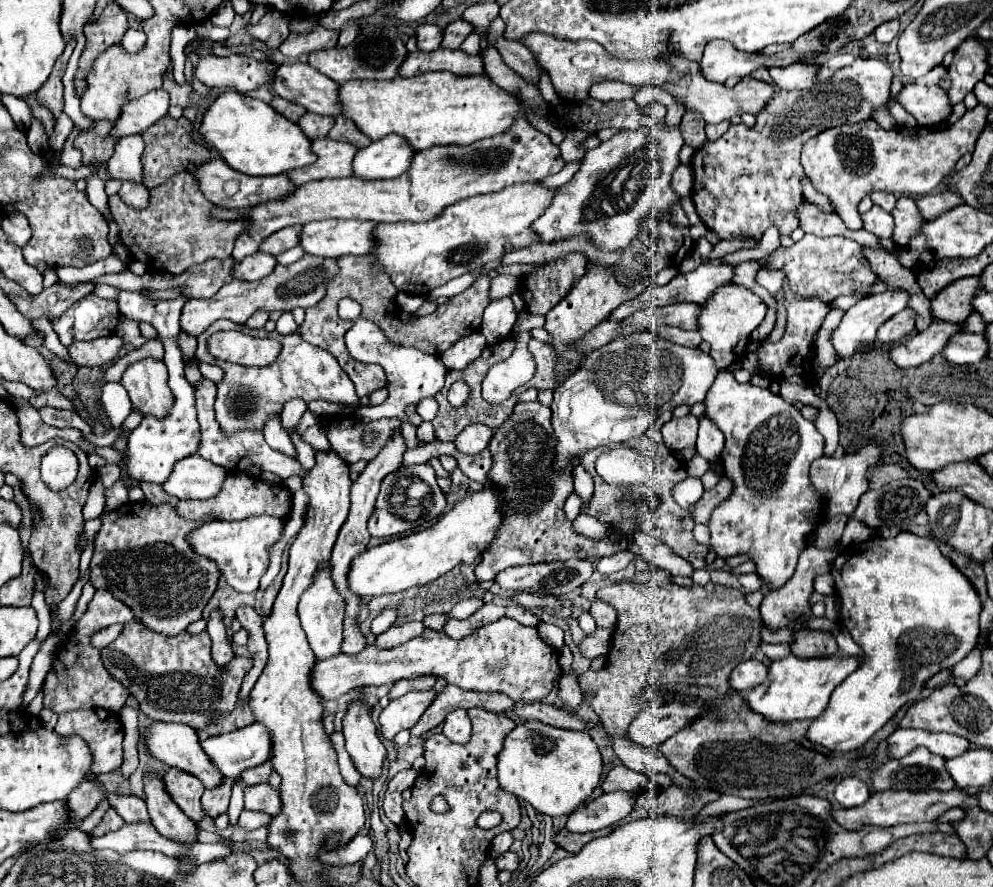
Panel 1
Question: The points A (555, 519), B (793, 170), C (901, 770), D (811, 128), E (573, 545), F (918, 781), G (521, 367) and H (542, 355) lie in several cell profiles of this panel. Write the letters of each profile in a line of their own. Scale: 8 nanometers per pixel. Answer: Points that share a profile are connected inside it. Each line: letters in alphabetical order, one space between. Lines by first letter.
A E
B D
C F
G
H

